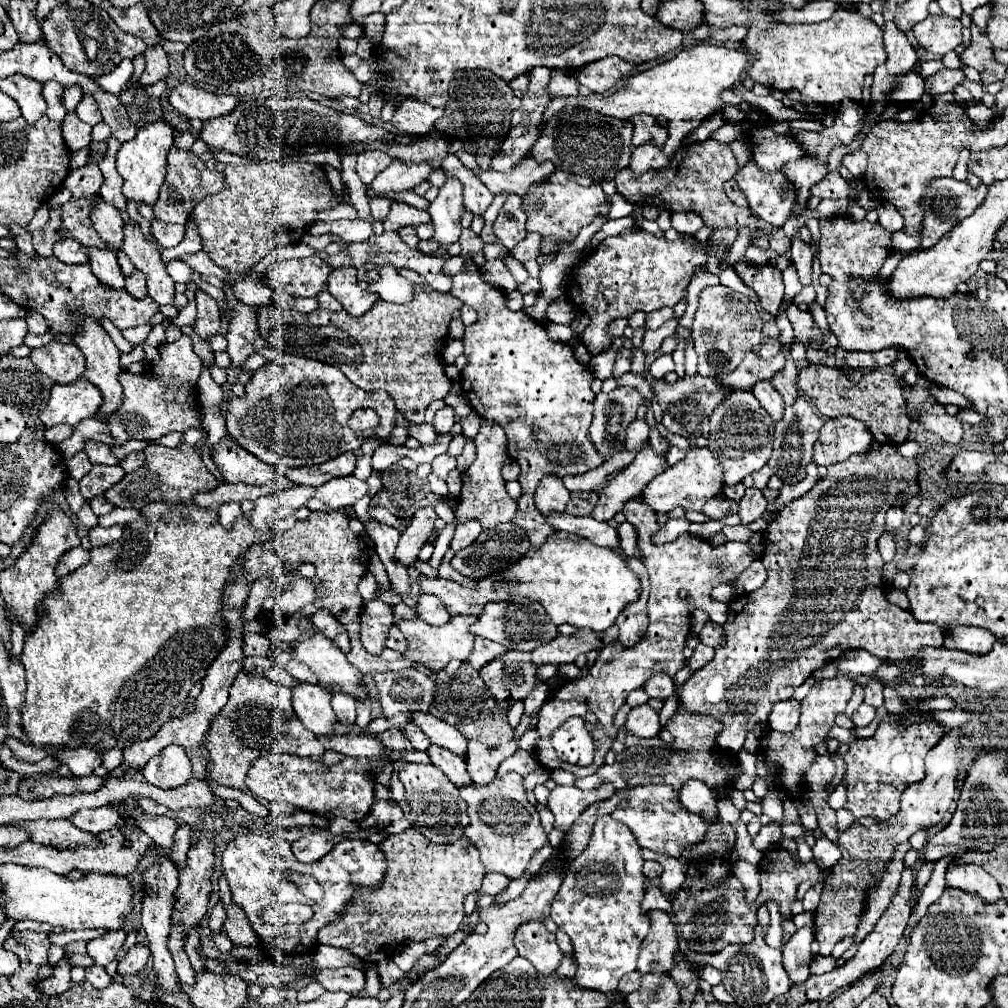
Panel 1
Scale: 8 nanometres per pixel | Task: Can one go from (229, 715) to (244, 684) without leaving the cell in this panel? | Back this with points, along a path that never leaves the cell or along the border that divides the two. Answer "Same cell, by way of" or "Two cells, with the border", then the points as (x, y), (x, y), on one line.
Same cell, by way of (236, 699)

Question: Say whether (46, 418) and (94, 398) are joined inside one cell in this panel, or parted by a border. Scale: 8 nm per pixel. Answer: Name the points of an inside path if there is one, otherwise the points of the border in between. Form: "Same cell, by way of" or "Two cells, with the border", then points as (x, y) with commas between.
Same cell, by way of (89, 401)

